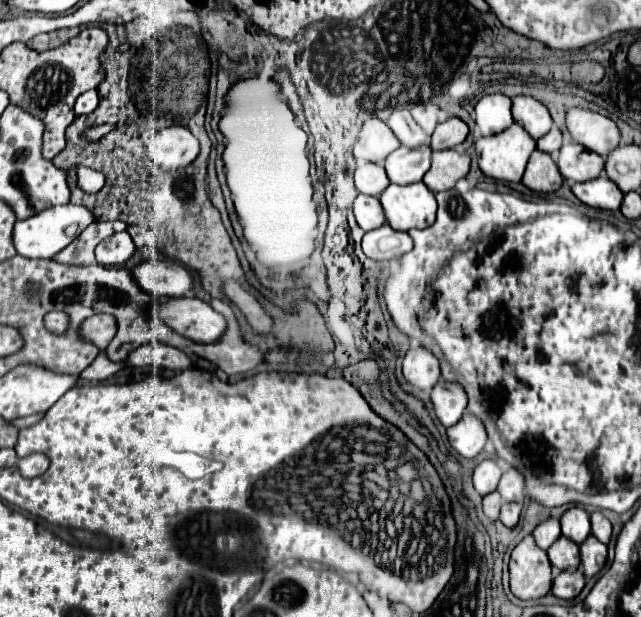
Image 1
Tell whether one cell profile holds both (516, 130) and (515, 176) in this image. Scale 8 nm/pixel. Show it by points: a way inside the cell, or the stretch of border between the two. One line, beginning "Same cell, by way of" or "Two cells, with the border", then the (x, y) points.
Same cell, by way of (507, 169)

